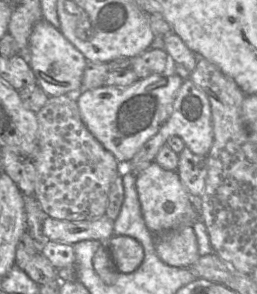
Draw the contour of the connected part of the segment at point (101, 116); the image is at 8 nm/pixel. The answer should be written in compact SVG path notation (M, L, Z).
M153 74L139 79L128 87L102 86L75 94L81 119L91 134L109 151L116 160L126 166L148 139L154 136L160 126L167 120L176 95L184 82L177 74L165 77Z

